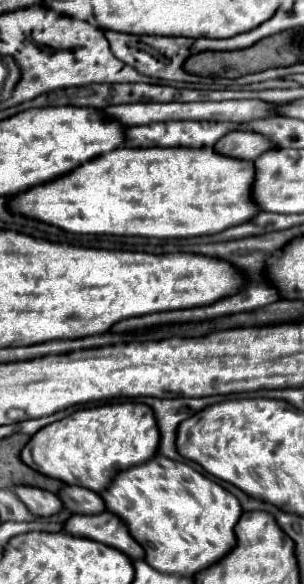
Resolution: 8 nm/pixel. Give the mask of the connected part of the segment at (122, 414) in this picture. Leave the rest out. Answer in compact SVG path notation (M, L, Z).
M106 403L78 409L72 415L36 431L22 449L22 461L38 473L102 493L124 469L146 463L158 453L160 433L154 413L144 403Z

